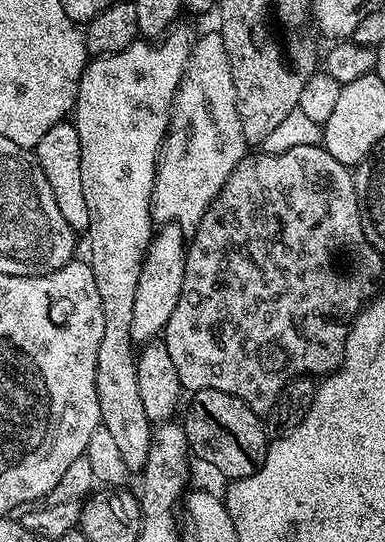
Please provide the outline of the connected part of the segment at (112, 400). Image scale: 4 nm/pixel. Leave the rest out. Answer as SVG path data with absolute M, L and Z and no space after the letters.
M175 25L162 36L160 41L136 41L128 45L115 55L99 55L91 58L86 65L86 71L78 86L78 97L74 100L72 122L74 128L80 133L80 177L84 181L84 201L88 201L88 217L90 218L90 256L88 262L92 273L96 277L96 289L100 289L100 305L104 309L104 337L100 337L100 353L96 353L96 393L100 401L100 413L102 414L101 426L112 433L116 445L120 449L120 457L124 461L127 472L141 472L146 464L146 458L150 452L152 438L152 424L144 413L144 404L140 402L140 385L138 384L138 364L135 357L136 344L132 337L132 305L136 302L136 281L140 281L142 272L142 259L146 256L146 248L150 246L152 230L152 208L150 198L154 192L154 173L158 169L158 156L162 149L162 141L166 138L166 128L170 126L170 116L174 106L174 94L178 92L178 86L182 80L182 73L186 68L186 62L190 56L190 48L194 45L195 36L181 25Z

